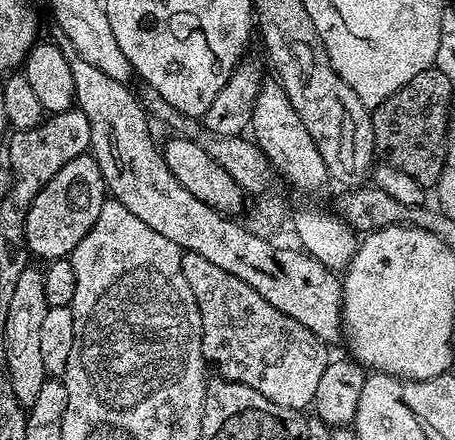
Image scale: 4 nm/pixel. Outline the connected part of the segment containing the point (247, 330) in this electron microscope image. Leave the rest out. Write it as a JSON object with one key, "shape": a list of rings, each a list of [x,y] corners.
{"shape":[[[187,251],[182,256],[182,268],[202,318],[202,356],[207,364],[212,365],[213,370],[215,367],[221,378],[248,385],[248,389],[256,389],[256,393],[268,397],[268,401],[276,405],[287,407],[290,411],[305,412],[305,407],[307,410],[316,397],[320,376],[332,361],[332,355],[326,352],[329,351],[327,344],[300,325],[300,321],[288,317],[276,309],[276,305],[270,305],[264,297],[260,297],[260,293],[256,293],[256,289],[252,289],[252,285],[240,281],[240,277],[232,277],[232,273],[224,273],[220,265],[212,265],[207,258]]]}

